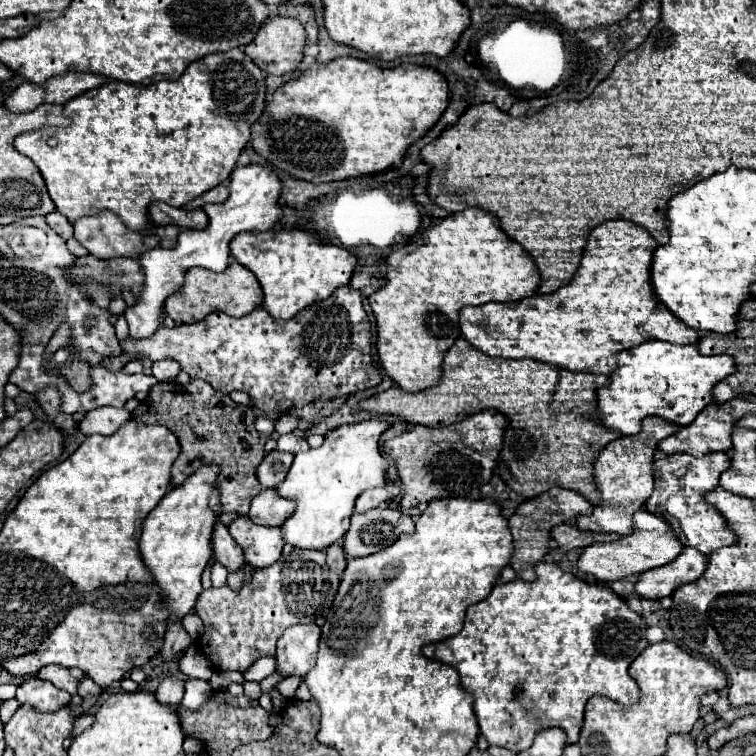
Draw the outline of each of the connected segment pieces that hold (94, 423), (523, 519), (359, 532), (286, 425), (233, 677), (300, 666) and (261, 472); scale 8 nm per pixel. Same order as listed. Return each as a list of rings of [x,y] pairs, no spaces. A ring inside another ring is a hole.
[[[96,408],[86,412],[78,428],[84,436],[90,434],[112,436],[126,420],[130,420],[130,412],[126,408]]]
[[[558,486],[550,488],[548,492],[544,492],[538,498],[526,500],[518,508],[518,512],[510,518],[510,532],[514,538],[514,556],[512,556],[510,566],[516,570],[518,578],[522,578],[522,580],[534,580],[536,578],[534,566],[538,562],[542,562],[542,558],[548,554],[548,548],[550,548],[548,542],[552,540],[550,532],[554,526],[564,524],[568,520],[572,522],[582,514],[592,514],[592,510],[594,510],[594,504],[590,504],[586,498],[582,498],[582,494],[578,494],[574,490],[564,490]]]
[[[374,508],[352,516],[352,526],[344,538],[350,556],[368,556],[392,546],[400,534],[412,534],[414,522],[408,514],[392,508]]]
[[[294,411],[283,414],[275,424],[275,431],[279,434],[290,433],[297,428],[299,418]]]
[[[214,672],[210,678],[210,684],[214,690],[226,690],[228,684],[232,684],[232,682],[244,684],[246,678],[242,672]]]
[[[314,622],[290,626],[278,640],[276,672],[282,678],[306,676],[316,662],[318,644],[320,644],[320,628]]]
[[[280,450],[266,454],[266,458],[262,460],[262,464],[256,470],[260,484],[264,488],[276,488],[286,478],[286,474],[292,466],[292,460],[294,460],[294,454],[280,452]]]

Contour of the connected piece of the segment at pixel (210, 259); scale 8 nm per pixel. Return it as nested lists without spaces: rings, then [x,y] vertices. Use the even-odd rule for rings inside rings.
[[[260,164],[238,166],[230,176],[230,196],[222,204],[206,204],[204,212],[210,216],[210,224],[204,230],[182,230],[178,236],[178,244],[172,250],[154,248],[144,252],[138,262],[144,270],[144,288],[140,300],[126,310],[124,318],[130,326],[130,338],[142,340],[150,338],[158,330],[160,322],[160,308],[170,294],[174,294],[184,284],[184,274],[194,268],[202,266],[212,272],[224,272],[230,264],[230,240],[240,232],[260,232],[270,230],[282,216],[282,208],[278,206],[278,198],[282,192],[282,182],[278,176]]]

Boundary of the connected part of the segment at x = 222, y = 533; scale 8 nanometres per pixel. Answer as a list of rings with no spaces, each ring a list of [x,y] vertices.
[[[218,522],[214,528],[214,536],[212,536],[212,548],[214,548],[214,558],[228,568],[228,572],[238,572],[246,560],[244,560],[244,550],[234,542],[234,538],[230,536],[228,528]]]

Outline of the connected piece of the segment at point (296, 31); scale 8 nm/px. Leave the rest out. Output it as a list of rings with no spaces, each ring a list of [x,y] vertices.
[[[272,16],[244,52],[268,74],[290,74],[298,68],[306,46],[306,30],[294,18]]]

